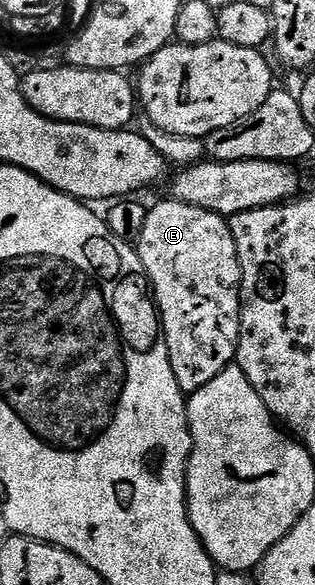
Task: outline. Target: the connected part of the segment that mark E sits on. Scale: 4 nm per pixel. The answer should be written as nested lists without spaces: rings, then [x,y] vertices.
[[[159,201],[148,208],[137,252],[159,310],[161,337],[173,363],[173,375],[177,375],[185,395],[196,393],[209,379],[217,379],[239,352],[239,290],[243,276],[228,218],[186,205],[184,201]]]

